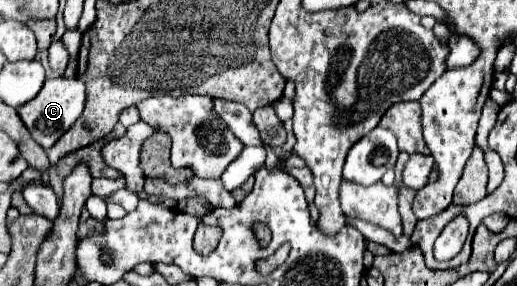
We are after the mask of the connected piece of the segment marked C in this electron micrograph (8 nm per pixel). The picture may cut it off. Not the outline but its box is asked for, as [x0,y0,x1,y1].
[18,78,84,148]

